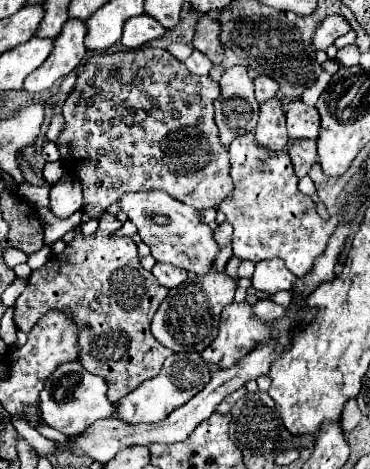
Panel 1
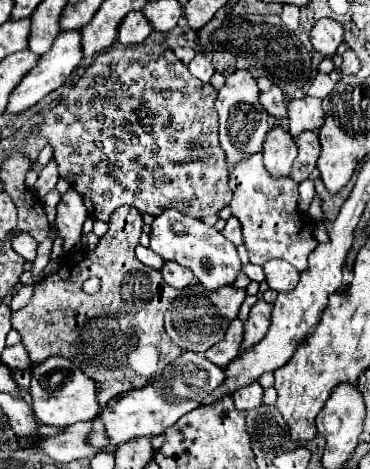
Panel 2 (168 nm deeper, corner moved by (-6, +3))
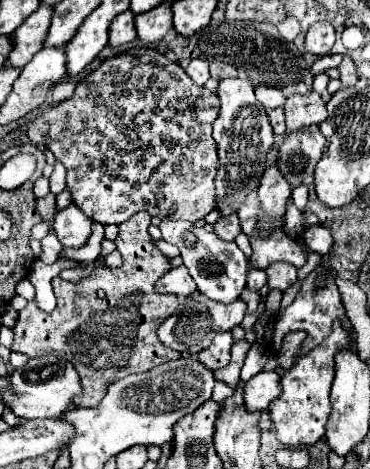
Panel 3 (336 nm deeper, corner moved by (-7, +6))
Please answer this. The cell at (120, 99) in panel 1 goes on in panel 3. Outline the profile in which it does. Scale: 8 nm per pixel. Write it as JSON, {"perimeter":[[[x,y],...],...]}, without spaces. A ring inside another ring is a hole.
{"perimeter":[[[133,47],[113,59],[105,59],[95,71],[91,71],[83,83],[77,85],[75,93],[71,99],[51,107],[49,111],[45,111],[43,115],[39,115],[27,129],[27,137],[31,143],[35,145],[45,145],[45,149],[49,149],[67,169],[67,187],[73,195],[73,203],[93,221],[103,223],[103,225],[121,225],[123,221],[127,221],[127,217],[131,217],[131,213],[137,211],[147,211],[151,217],[159,217],[159,219],[185,219],[185,221],[199,221],[205,215],[209,215],[215,207],[217,207],[217,199],[215,199],[215,173],[219,169],[219,157],[217,157],[217,145],[215,139],[211,135],[213,131],[213,123],[215,117],[219,115],[219,97],[215,93],[211,93],[207,87],[199,87],[191,81],[191,77],[187,77],[187,73],[181,69],[181,65],[177,61],[167,59],[163,53],[159,53],[153,47]]]}

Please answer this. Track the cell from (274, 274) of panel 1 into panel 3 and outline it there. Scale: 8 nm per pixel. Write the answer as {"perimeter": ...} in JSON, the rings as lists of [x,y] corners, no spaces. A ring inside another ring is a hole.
{"perimeter":[[[271,263],[265,271],[267,271],[267,285],[271,289],[285,291],[297,279],[297,269],[291,263]]]}

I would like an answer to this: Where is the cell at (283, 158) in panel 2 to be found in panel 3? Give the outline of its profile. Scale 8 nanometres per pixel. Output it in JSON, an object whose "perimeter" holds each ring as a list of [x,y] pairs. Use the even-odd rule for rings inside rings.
{"perimeter":[[[277,159],[265,169],[257,193],[263,205],[263,213],[267,213],[267,217],[283,217],[291,199],[291,185],[279,171]]]}

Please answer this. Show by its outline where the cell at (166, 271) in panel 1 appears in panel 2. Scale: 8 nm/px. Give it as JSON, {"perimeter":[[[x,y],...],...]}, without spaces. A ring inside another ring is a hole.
{"perimeter":[[[166,262],[160,272],[164,276],[164,282],[170,284],[172,288],[178,288],[178,290],[182,290],[186,286],[192,286],[192,284],[198,284],[194,274],[188,268],[180,266],[178,262]]]}

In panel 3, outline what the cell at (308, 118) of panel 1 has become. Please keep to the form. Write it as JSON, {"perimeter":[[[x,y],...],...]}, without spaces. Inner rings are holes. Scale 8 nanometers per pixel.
{"perimeter":[[[309,91],[305,95],[289,95],[283,109],[287,131],[299,131],[309,125],[319,125],[327,119],[325,103],[315,91]]]}

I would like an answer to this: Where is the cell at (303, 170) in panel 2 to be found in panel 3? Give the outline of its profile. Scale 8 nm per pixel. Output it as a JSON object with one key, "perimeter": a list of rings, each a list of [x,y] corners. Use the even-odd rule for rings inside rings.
{"perimeter":[[[317,125],[299,129],[285,137],[279,147],[279,169],[293,187],[301,185],[307,175],[313,175],[323,147],[325,137]]]}

